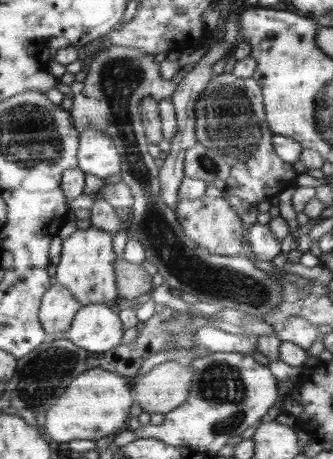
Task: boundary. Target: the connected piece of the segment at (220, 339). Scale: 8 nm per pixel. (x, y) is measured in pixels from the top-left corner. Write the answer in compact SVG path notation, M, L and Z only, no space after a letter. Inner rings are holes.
M212 325L199 328L192 337L192 342L195 342L197 347L203 347L213 353L239 352L252 356L258 349L257 336L230 334Z

